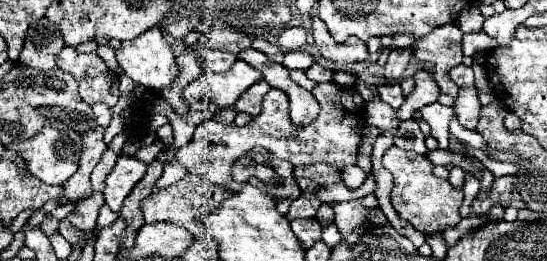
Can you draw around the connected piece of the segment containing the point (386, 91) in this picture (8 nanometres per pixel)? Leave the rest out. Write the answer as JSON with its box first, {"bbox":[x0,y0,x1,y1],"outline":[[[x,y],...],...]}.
{"bbox":[376,82,402,110],"outline":[[[390,82],[390,84],[380,84],[376,86],[378,88],[378,94],[380,98],[390,104],[394,110],[398,110],[402,106],[402,90],[400,90],[400,84],[398,82]]]}

